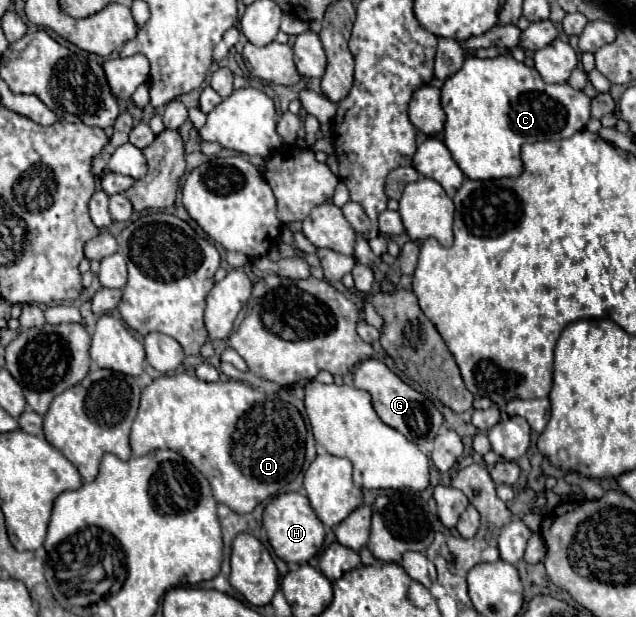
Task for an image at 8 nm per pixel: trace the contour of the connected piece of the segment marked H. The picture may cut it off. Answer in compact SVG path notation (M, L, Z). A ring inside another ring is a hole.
M288 492L276 496L264 510L262 524L268 532L268 540L272 550L278 558L282 558L288 564L304 564L312 556L318 554L318 550L324 544L324 524L318 520L316 512L310 506L310 500L302 492Z

